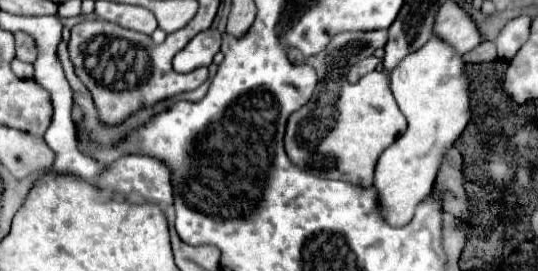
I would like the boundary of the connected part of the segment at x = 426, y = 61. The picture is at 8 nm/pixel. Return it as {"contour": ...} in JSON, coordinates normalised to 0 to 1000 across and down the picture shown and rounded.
{"contour":[[[805,129],[794,166],[786,166],[779,188],[757,203],[745,225],[745,240],[727,262],[727,336],[738,365],[742,402],[757,432],[760,469],[704,579],[701,616],[697,616],[697,675],[693,683],[704,705],[704,756],[712,764],[712,801],[734,838],[757,830],[768,808],[771,764],[805,697],[816,616],[823,609],[823,572],[831,572],[831,557],[842,542],[846,513],[861,491],[861,476],[868,469],[868,454],[875,439],[875,395],[872,395],[875,365],[872,365],[872,336],[868,336],[868,269],[861,262],[861,247],[864,247],[861,203],[853,203],[835,159],[827,159],[823,144],[812,144],[812,129]]]}

